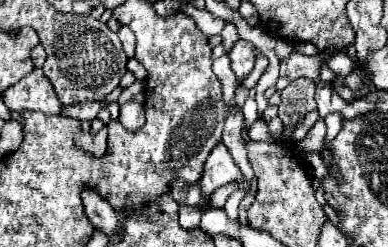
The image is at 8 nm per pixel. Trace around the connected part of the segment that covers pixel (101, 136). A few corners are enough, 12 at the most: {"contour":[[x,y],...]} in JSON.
{"contour":[[106,128],[80,134],[80,148],[94,156],[106,152]]}

